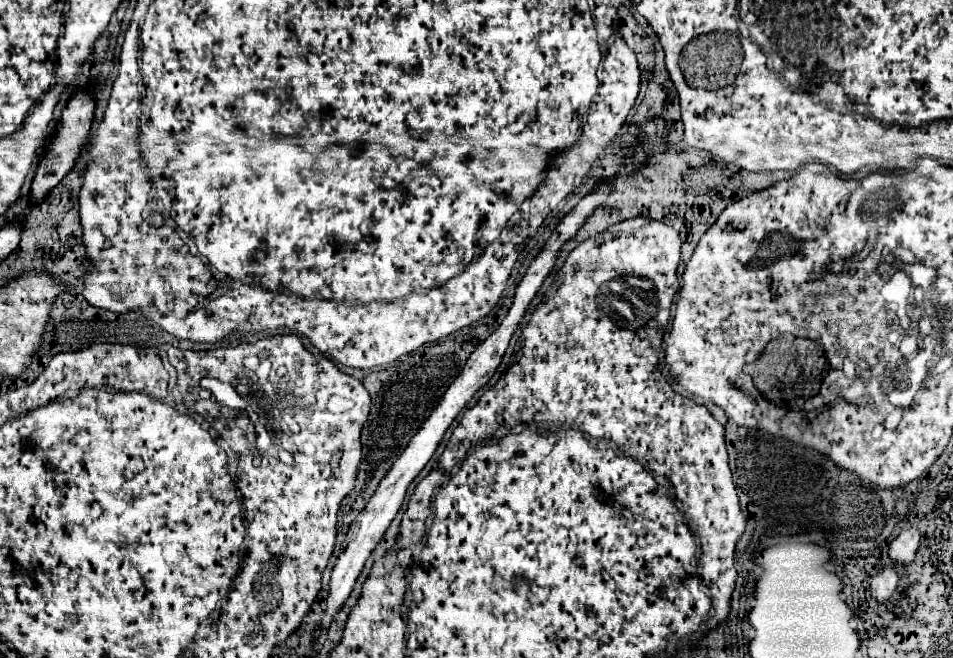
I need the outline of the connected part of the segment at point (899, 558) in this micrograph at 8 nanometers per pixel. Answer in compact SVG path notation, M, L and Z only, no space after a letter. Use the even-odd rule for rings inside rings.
M914 528L904 530L904 532L900 532L898 538L892 540L890 558L894 562L900 562L900 564L910 564L914 560L918 544L920 544L920 532Z

